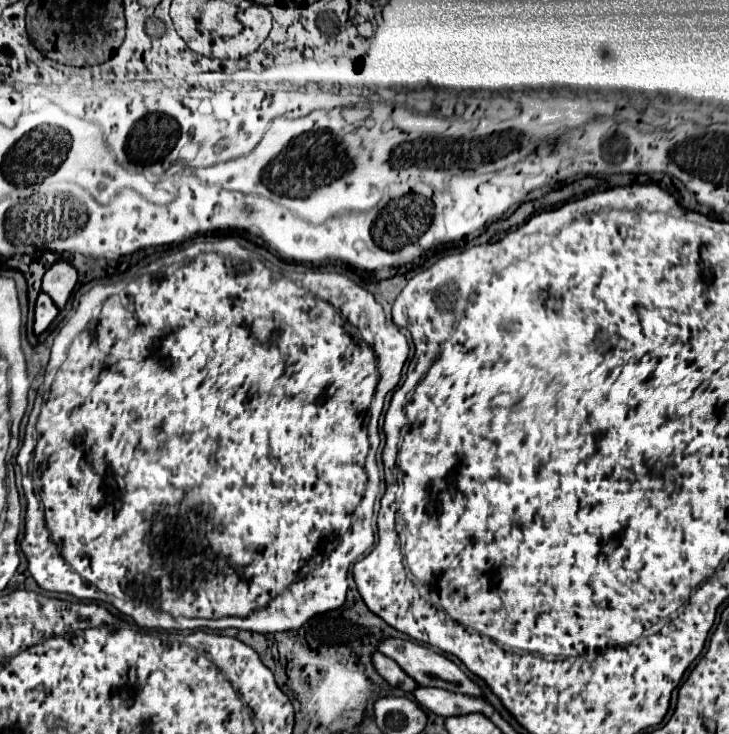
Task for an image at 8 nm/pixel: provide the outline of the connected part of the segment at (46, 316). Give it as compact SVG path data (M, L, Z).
M41 292L35 304L35 334L41 334L57 318L57 314L59 314L59 308L51 300L51 296Z

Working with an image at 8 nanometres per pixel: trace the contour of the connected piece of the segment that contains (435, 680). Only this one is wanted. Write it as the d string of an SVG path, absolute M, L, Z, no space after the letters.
M389 638L383 640L379 644L379 652L383 652L385 656L393 658L411 678L415 678L421 686L429 686L429 688L443 688L449 692L457 692L457 694L467 694L467 696L475 696L475 698L485 698L479 684L475 684L453 660L449 660L447 656L429 650L425 646L419 646L411 640L401 640L401 638Z

